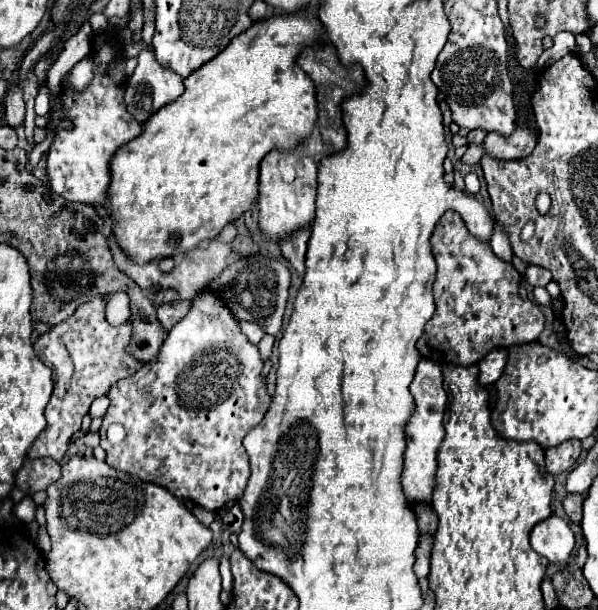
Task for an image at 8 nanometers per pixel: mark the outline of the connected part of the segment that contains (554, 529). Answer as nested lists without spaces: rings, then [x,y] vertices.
[[[552,514],[550,518],[538,522],[530,532],[530,546],[548,562],[568,562],[574,550],[574,534],[566,520]]]

